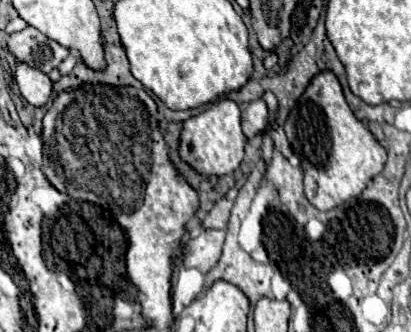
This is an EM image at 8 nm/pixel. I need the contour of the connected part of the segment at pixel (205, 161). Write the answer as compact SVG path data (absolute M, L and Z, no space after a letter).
M220 99L220 101L212 103L200 115L184 121L182 131L180 131L178 155L196 173L206 175L206 177L222 177L222 175L230 175L238 169L238 165L244 157L244 153L242 153L244 145L246 145L246 137L242 135L242 127L240 127L238 105L230 99Z

